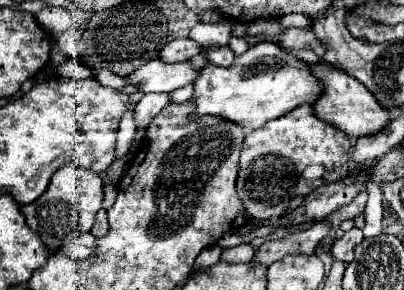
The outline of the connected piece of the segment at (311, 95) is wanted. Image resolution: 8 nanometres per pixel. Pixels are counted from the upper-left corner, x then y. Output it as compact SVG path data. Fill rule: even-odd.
M262 42L248 48L242 56L236 56L228 68L214 68L208 64L200 70L194 80L192 118L198 120L202 116L218 116L254 130L300 104L312 104L320 92L322 82L310 74L306 62L296 60L272 42Z

